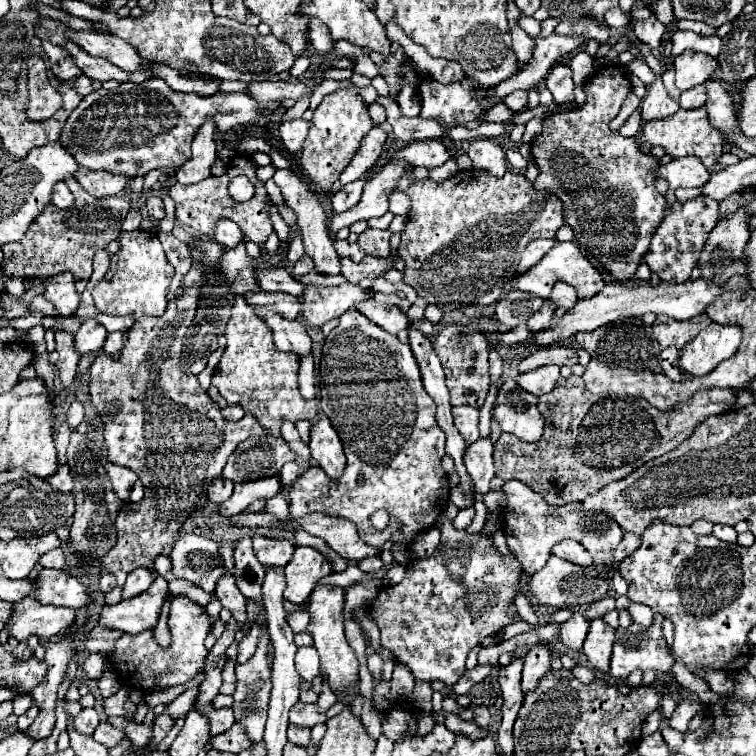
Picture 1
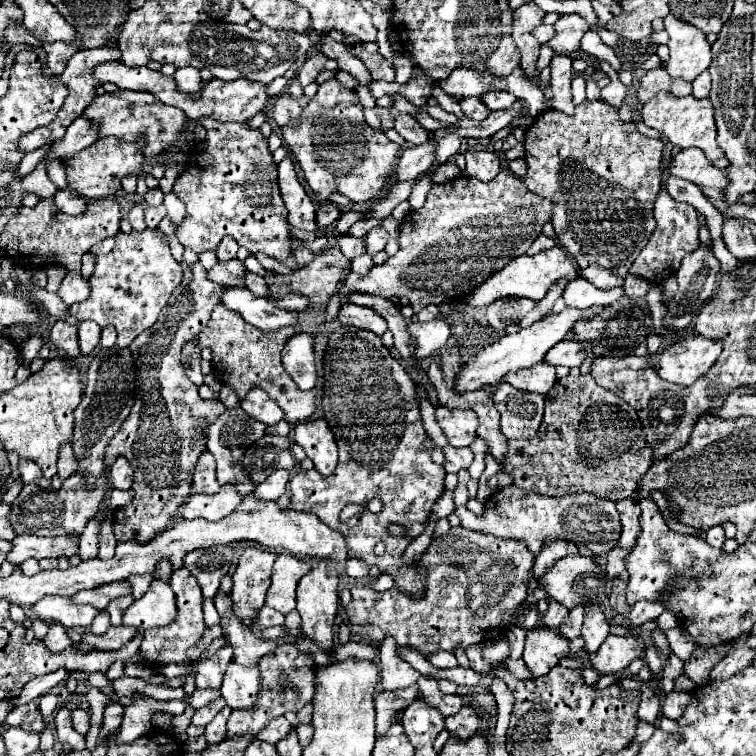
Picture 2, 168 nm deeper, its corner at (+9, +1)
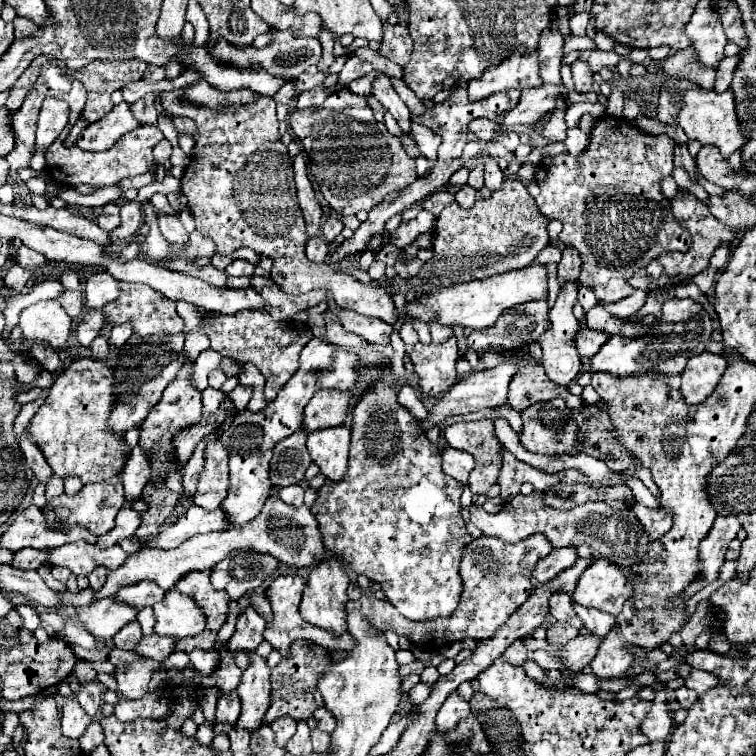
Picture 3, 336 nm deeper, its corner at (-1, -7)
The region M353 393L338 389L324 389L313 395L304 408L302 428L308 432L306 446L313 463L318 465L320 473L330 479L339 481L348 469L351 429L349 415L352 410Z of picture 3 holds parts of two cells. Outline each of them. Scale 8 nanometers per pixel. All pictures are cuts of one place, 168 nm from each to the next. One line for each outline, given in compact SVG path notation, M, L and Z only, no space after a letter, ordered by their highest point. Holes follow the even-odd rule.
M320 390L304 408L302 428L306 429L306 432L312 432L348 423L352 410L351 397L351 391Z
M349 423L308 432L306 446L320 473L339 481L348 469L351 429Z

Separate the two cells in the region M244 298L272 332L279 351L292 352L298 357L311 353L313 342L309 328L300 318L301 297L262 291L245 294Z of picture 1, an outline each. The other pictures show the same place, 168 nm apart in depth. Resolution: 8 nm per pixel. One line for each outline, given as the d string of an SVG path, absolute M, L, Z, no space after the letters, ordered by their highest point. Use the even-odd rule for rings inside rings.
M262 291L245 294L244 298L253 310L258 308L270 309L273 312L279 312L286 319L299 319L301 315L301 297Z
M264 308L254 311L272 332L273 342L279 351L292 352L298 357L311 353L313 342L308 333L309 328L301 318L286 319L279 312Z

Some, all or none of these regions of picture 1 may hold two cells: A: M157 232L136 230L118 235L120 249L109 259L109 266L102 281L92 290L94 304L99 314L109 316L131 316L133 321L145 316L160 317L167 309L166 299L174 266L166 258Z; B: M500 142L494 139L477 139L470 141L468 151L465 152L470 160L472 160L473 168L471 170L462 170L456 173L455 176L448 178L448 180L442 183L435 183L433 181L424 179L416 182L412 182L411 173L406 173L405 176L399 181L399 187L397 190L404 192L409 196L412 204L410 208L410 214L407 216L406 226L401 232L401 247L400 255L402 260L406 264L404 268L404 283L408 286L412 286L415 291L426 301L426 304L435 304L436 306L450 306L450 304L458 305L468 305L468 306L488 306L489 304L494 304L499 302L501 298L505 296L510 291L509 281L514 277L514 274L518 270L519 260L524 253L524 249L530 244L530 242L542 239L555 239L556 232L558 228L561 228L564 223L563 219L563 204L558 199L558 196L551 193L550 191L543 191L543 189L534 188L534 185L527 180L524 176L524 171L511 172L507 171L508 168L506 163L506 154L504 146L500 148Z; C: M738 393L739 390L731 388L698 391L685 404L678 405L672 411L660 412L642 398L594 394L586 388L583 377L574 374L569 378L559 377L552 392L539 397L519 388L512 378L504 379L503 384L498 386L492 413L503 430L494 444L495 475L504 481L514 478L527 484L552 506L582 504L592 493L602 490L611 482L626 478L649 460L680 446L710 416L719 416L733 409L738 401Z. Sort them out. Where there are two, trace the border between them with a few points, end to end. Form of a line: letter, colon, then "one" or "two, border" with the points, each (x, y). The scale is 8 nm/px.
A: one
B: two, border (473, 168), (482, 169), (487, 173), (497, 176), (501, 176), (506, 170)
C: two, border (539, 397), (537, 407), (544, 420), (539, 438), (529, 442), (509, 432), (503, 433)

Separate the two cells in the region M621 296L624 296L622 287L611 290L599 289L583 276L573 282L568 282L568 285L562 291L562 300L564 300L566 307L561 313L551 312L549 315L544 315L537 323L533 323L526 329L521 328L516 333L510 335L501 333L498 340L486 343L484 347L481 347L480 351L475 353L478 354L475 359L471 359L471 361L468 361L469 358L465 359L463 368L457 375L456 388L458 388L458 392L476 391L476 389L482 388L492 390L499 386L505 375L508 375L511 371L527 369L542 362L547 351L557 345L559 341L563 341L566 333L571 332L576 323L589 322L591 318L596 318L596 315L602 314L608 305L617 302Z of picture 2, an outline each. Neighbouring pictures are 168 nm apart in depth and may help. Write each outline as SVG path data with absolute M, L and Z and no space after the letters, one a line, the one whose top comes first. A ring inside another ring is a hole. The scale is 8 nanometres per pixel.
M583 276L568 282L562 291L562 300L566 307L576 307L576 309L586 309L596 305L607 308L608 305L617 302L621 296L624 296L622 287L611 290L599 289Z
M592 306L586 309L576 309L576 307L565 307L561 313L554 312L549 315L544 315L537 323L533 323L530 327L521 328L513 334L501 333L498 340L495 342L486 343L481 347L475 359L465 359L463 368L459 375L457 375L456 388L458 392L462 391L476 391L476 389L486 388L488 390L494 389L502 383L505 375L511 371L520 371L520 369L527 369L533 367L536 363L542 362L547 351L552 349L559 341L563 341L566 333L571 332L575 328L576 323L589 322L591 318L596 318L596 315L602 314L605 306Z

